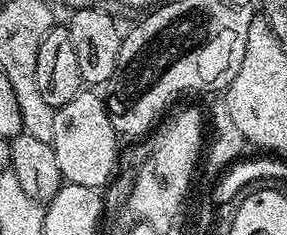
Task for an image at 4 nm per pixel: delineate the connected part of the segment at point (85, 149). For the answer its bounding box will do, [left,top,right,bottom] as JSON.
[52,91,120,190]

